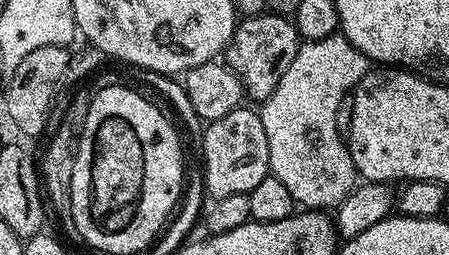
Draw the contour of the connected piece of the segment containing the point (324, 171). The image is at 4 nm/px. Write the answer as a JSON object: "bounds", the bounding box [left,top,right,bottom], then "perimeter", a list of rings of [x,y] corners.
{"bounds":[260,32,370,211],"perimeter":[[[340,32],[323,40],[305,42],[298,45],[295,60],[291,60],[291,68],[283,72],[283,80],[279,80],[275,92],[271,92],[271,96],[266,98],[260,107],[263,128],[267,132],[269,169],[272,177],[283,180],[287,192],[291,192],[298,207],[328,211],[337,207],[358,185],[359,175],[349,155],[346,139],[339,133],[335,112],[339,100],[359,84],[359,80],[370,68],[369,59],[363,56],[363,52],[356,50]]]}

